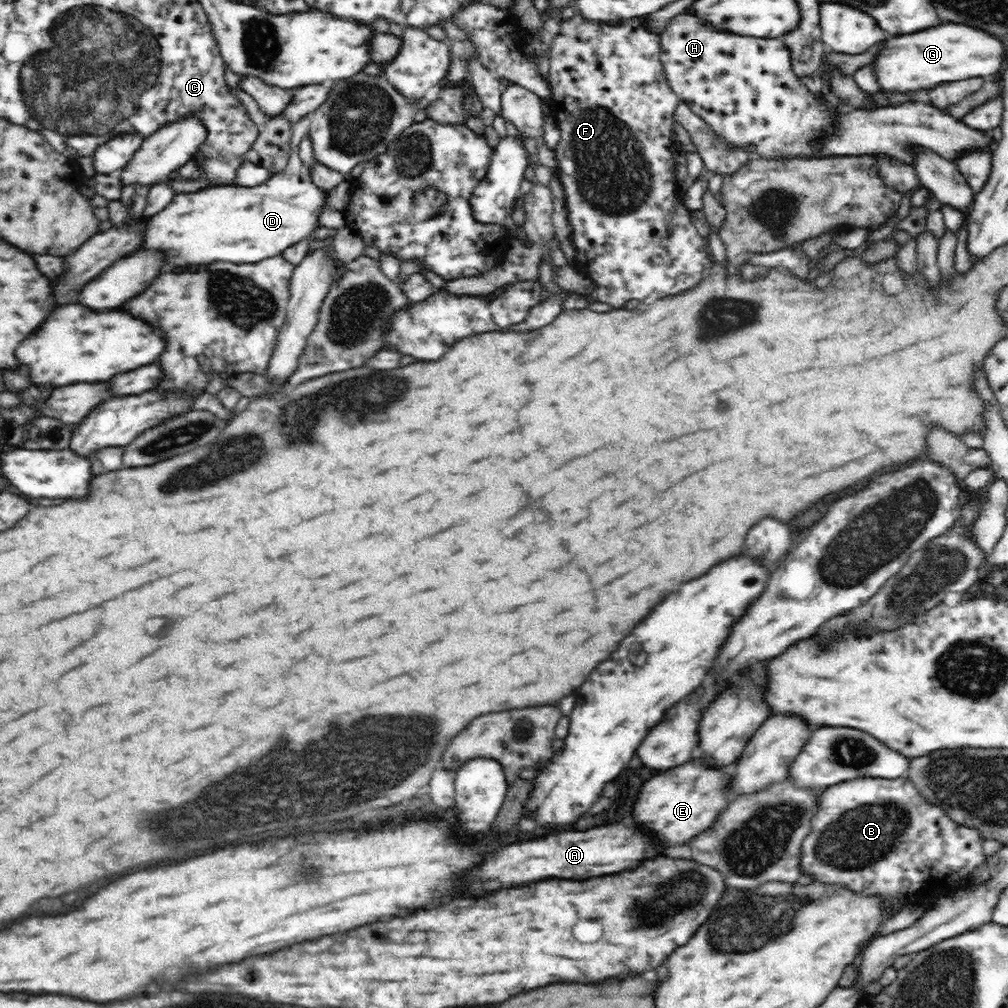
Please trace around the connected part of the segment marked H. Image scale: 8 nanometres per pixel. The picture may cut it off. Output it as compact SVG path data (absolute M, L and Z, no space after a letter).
M678 16L659 35L661 61L670 85L689 109L708 121L718 133L726 135L730 143L748 145L755 155L766 157L814 157L808 139L817 135L834 110L825 110L815 102L805 85L798 80L790 67L788 51L780 37L750 37L716 32L705 28L699 20L686 20L691 16Z

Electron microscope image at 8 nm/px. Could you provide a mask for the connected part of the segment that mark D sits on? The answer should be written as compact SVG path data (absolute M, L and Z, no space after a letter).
M312 112L293 122L290 162L286 170L274 173L268 182L253 187L236 184L176 193L170 204L151 215L136 215L120 200L108 199L107 220L111 228L129 226L137 230L139 241L132 253L155 252L164 269L168 269L166 264L188 268L212 264L216 260L248 264L306 238L306 232L318 226L315 212L326 198L326 194L312 184L310 171L298 156L299 144L309 133L310 114Z

